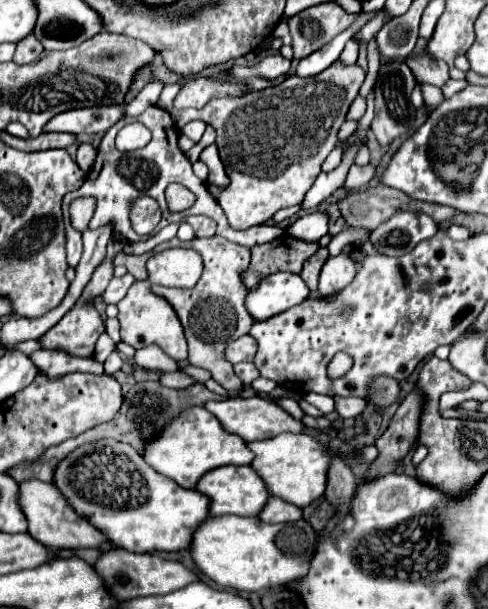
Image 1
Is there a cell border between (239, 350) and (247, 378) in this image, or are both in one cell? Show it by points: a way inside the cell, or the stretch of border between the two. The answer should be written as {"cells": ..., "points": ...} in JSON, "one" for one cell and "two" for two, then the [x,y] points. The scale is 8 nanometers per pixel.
{"cells":"two","points":[[233,366],[237,365],[238,363],[253,362]]}

